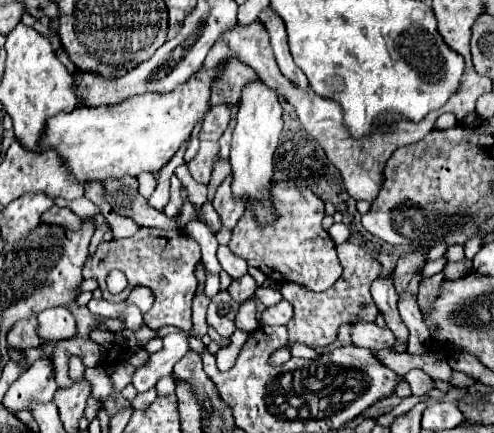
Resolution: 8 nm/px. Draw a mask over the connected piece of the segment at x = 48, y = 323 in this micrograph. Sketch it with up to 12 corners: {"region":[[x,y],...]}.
{"region":[[68,308],[40,312],[40,346],[78,336]]}

